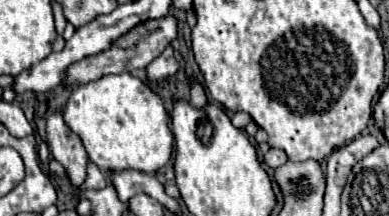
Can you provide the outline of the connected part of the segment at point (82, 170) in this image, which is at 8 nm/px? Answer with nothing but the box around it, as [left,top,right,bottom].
[47,111,87,189]

